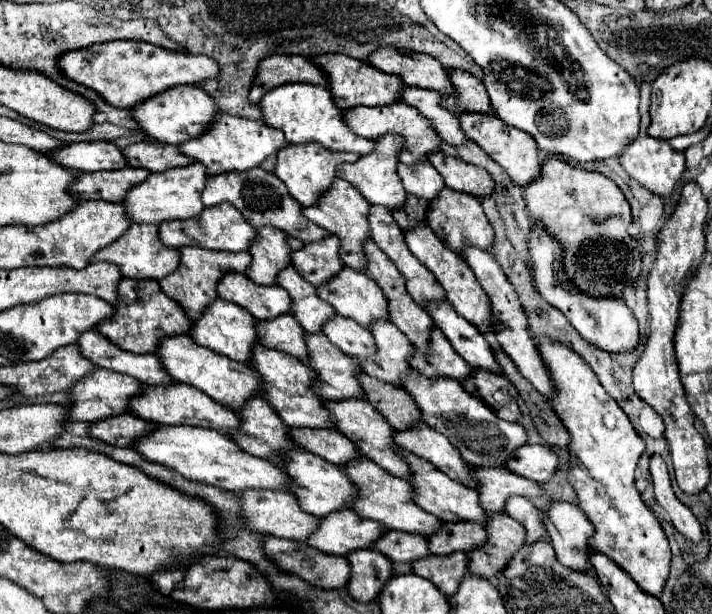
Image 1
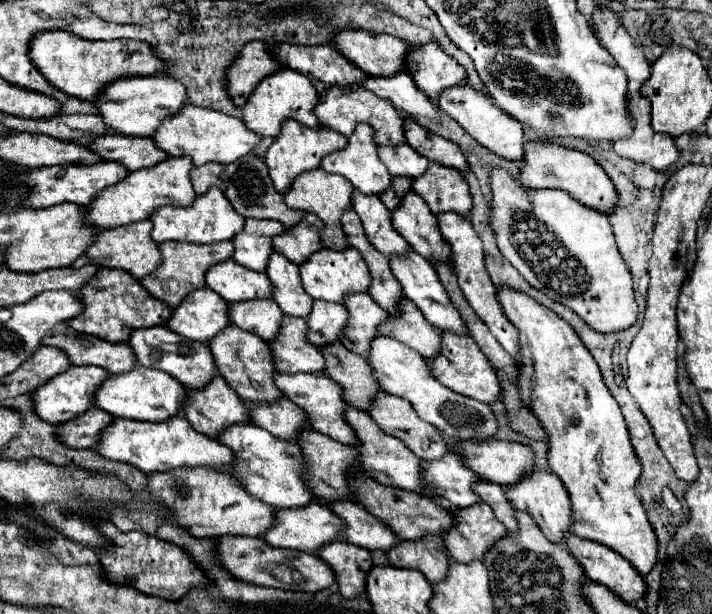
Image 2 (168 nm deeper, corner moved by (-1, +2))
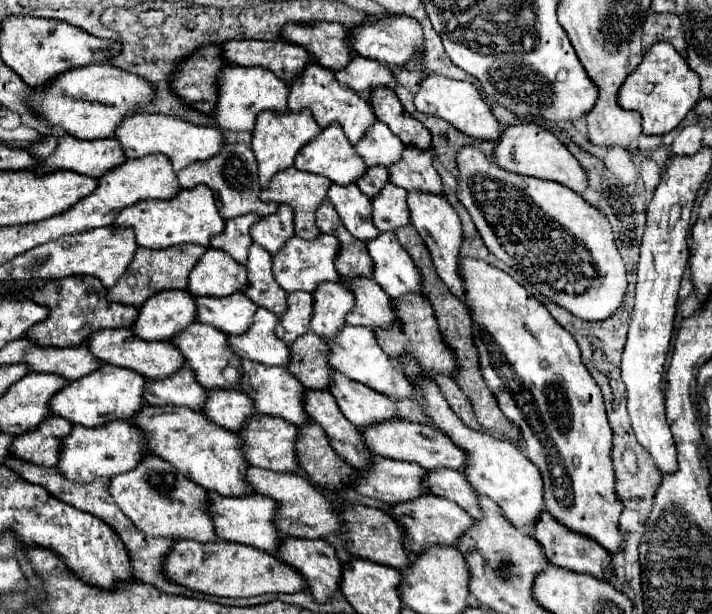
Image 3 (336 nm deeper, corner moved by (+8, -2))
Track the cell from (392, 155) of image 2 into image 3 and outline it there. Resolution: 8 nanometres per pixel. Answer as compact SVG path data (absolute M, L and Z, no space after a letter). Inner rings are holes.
M374 121L374 125L362 135L362 139L354 145L356 153L366 161L366 165L384 165L390 167L402 157L404 143L386 127L382 121Z

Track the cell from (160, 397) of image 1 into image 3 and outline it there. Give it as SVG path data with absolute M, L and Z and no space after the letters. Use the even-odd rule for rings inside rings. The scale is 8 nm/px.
M102 365L90 375L76 379L68 383L68 387L58 391L58 395L50 399L50 411L62 419L68 419L72 425L84 425L84 427L98 427L102 423L116 419L128 421L144 405L142 399L144 383L146 379L142 379L142 375L138 375L136 371L114 365Z

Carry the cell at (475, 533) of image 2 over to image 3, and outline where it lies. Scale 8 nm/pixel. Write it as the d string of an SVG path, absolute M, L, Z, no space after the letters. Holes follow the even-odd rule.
M418 495L416 499L396 503L392 505L390 515L404 527L404 547L410 553L422 551L428 545L454 545L454 539L458 539L458 535L462 535L462 531L474 523L474 519L470 519L462 507L436 495Z

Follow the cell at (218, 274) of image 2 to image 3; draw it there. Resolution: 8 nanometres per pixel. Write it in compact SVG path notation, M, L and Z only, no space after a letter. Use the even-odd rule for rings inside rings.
M208 247L206 253L196 261L188 291L192 295L206 297L226 297L240 291L246 285L246 269L240 263L234 263L230 255Z

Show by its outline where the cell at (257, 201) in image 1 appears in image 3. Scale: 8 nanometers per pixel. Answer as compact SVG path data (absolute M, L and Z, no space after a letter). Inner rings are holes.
M238 143L224 145L218 155L214 155L206 161L192 163L190 167L184 167L182 171L178 171L178 181L184 189L192 189L198 183L208 185L216 197L216 207L218 207L218 213L222 215L222 219L232 219L232 217L238 217L244 213L256 213L256 215L264 217L264 215L272 215L278 209L276 203L264 203L258 199L258 195L260 195L258 165L256 165L256 157L248 145L238 145Z

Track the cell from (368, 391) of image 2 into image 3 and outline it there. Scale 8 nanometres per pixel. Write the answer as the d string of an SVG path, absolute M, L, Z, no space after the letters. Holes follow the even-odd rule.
M308 331L290 345L290 361L286 365L304 387L308 389L328 389L332 369L326 365L326 343Z

